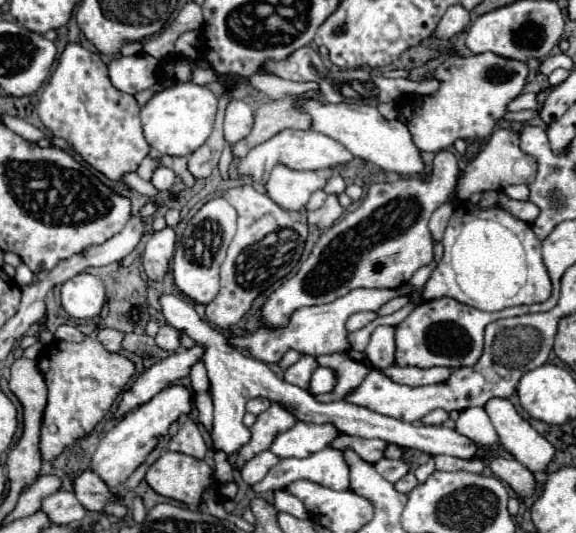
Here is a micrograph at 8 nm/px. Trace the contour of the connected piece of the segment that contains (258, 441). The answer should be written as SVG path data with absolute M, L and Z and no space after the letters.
M271 403L271 407L265 413L257 415L257 421L249 427L251 429L251 441L247 445L243 445L243 449L239 449L237 467L241 469L251 457L269 449L273 439L279 433L291 429L295 425L295 421L297 419L291 413L287 413L287 409L283 409L279 403Z

